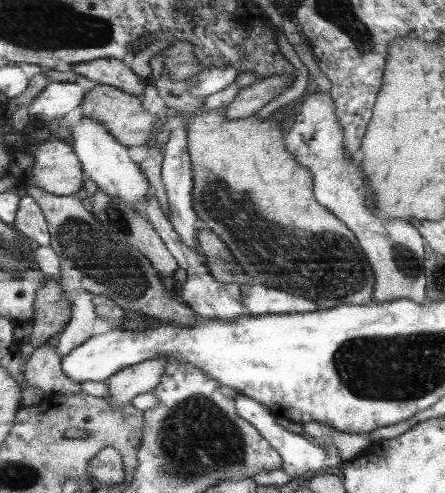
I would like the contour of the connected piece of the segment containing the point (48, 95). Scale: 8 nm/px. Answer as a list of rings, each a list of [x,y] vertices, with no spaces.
[[[52,82],[28,106],[29,119],[46,124],[52,119],[63,119],[72,109],[84,103],[86,91],[76,82]]]

